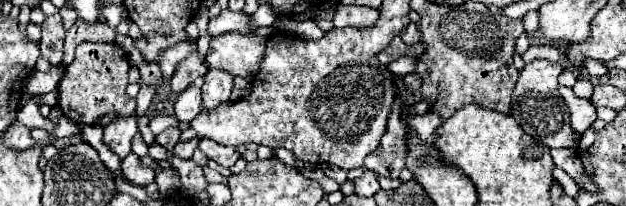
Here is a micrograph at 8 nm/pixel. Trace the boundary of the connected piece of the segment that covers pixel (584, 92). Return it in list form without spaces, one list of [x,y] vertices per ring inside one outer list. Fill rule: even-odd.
[[[586,76],[586,78],[578,78],[578,82],[574,84],[572,90],[574,90],[574,94],[578,94],[580,98],[586,98],[586,100],[588,100],[588,98],[592,96],[592,88],[594,88],[594,86],[592,86],[590,78]]]

